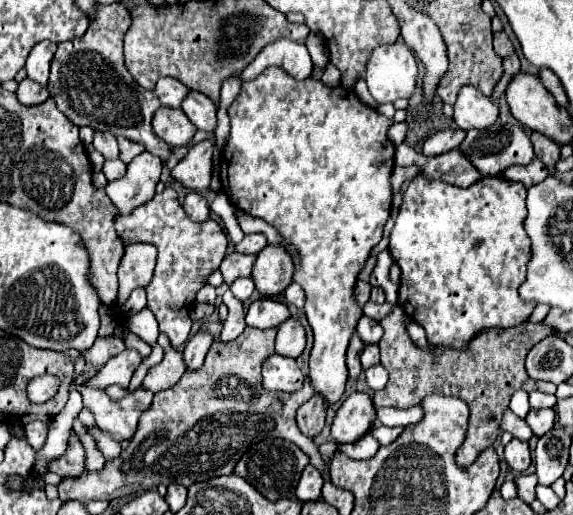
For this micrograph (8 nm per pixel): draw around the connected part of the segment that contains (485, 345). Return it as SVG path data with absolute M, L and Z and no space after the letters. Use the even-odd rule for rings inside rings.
M395 308L391 316L387 316L381 326L385 330L383 338L379 340L381 348L381 366L389 372L389 382L383 390L375 392L373 404L375 406L393 406L393 408L411 408L417 406L429 394L441 396L455 396L461 398L469 406L469 426L467 436L455 456L459 466L471 466L481 450L491 446L499 436L499 420L509 406L509 398L515 390L537 390L537 382L531 380L525 372L525 356L527 352L541 342L543 338L551 336L551 328L539 324L521 324L515 328L491 328L481 332L467 344L467 348L447 348L447 346L433 346L439 348L441 354L433 350L419 348L407 334L403 326L405 312L403 308Z

